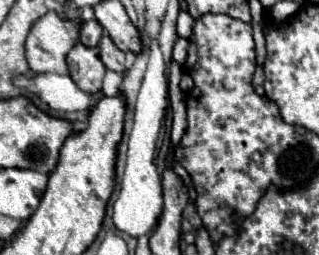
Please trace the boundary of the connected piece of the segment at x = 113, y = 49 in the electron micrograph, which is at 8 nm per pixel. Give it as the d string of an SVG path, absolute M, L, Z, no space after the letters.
M108 35L100 39L100 59L102 63L118 73L124 73L124 51L120 51Z

